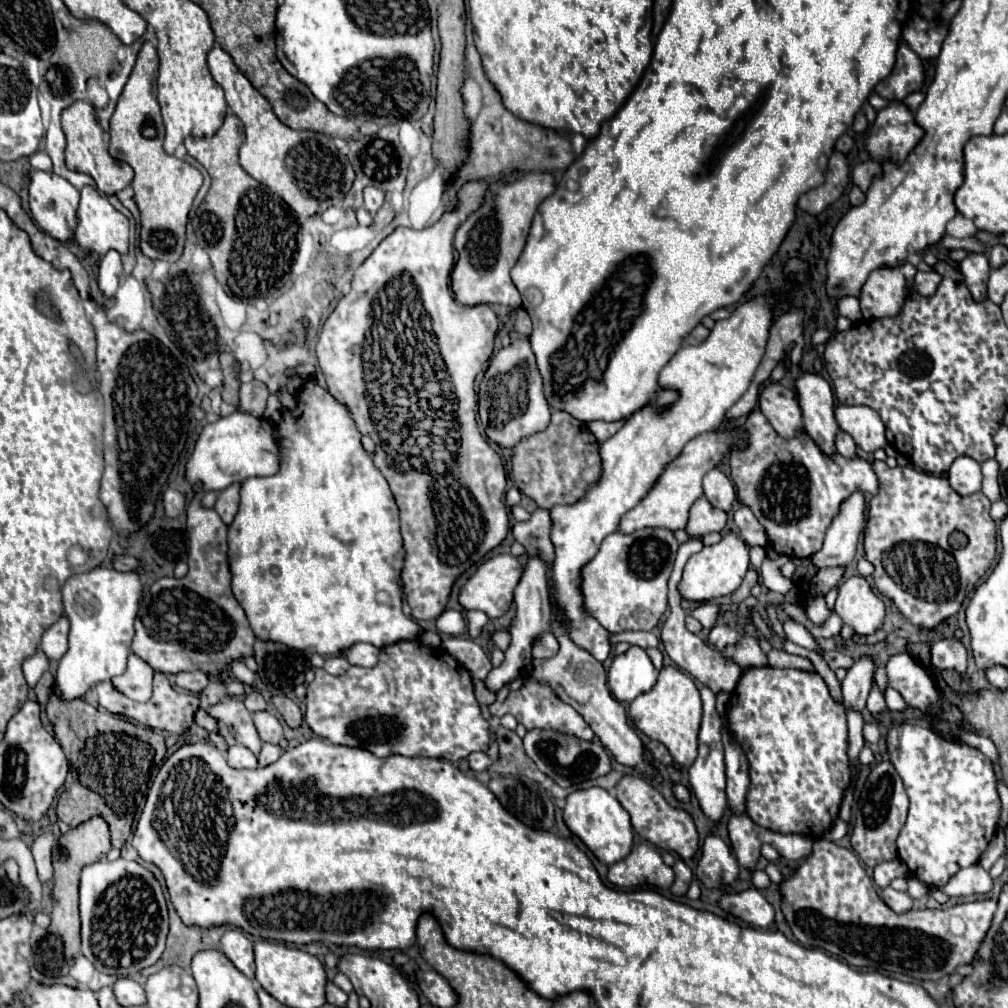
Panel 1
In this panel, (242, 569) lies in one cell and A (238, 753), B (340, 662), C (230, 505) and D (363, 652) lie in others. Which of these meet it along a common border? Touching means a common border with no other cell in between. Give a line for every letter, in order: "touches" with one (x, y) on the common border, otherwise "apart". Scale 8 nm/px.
A: apart
B: touches (334, 655)
C: touches (238, 503)
D: touches (364, 642)

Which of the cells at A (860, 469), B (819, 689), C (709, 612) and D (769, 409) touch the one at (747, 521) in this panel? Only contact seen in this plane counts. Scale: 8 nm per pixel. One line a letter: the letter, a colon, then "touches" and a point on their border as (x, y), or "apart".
A: touches (757, 521)
B: apart
C: apart
D: apart

